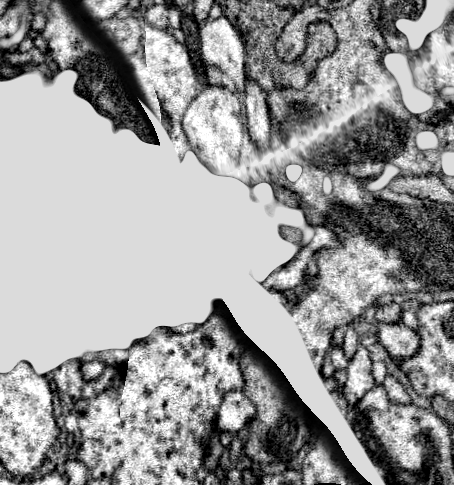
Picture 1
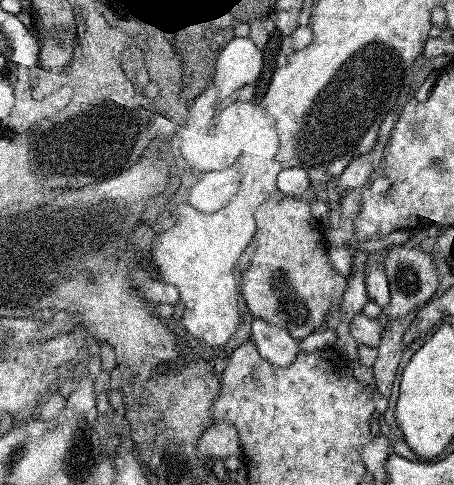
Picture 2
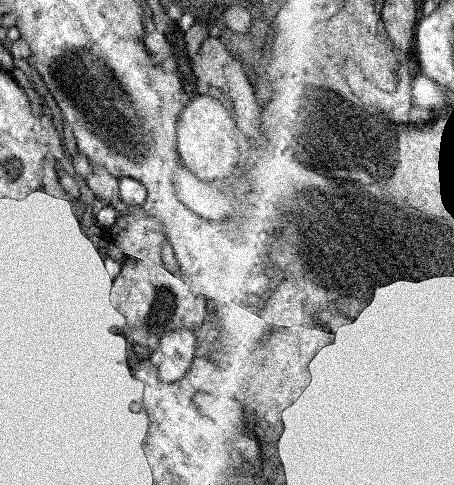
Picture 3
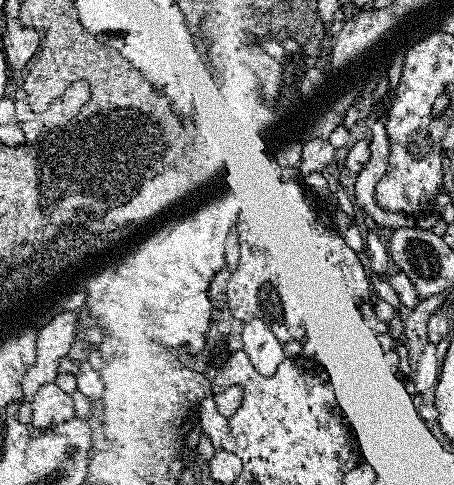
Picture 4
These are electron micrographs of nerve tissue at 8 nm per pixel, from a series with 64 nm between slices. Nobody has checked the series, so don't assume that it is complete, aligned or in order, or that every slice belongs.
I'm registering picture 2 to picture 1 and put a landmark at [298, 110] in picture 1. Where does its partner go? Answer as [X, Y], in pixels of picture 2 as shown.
[120, 113]

